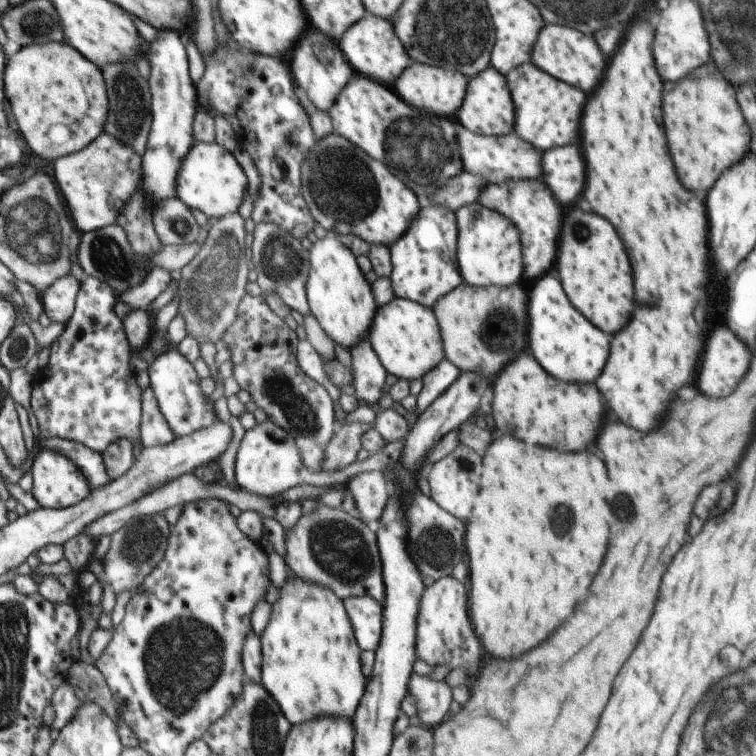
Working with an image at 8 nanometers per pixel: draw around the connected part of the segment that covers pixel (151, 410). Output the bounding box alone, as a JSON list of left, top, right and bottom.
[142,388,175,448]

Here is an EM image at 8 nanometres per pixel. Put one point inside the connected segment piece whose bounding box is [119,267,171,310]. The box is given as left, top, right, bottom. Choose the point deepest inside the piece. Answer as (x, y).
(157, 280)

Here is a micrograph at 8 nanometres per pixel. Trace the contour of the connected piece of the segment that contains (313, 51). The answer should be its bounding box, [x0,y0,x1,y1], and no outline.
[290,32,356,112]

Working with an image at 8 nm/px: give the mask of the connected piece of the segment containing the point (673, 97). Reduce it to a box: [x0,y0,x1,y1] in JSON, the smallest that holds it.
[662,61,751,192]

